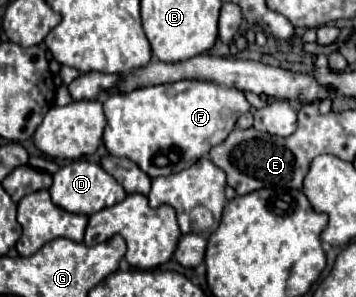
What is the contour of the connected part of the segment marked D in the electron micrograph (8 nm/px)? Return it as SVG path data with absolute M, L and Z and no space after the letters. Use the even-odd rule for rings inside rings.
M78 159L62 165L54 173L54 183L50 187L50 195L54 205L62 207L68 213L80 213L80 215L92 215L96 211L102 211L106 207L112 207L120 203L126 197L126 191L116 183L112 175L108 175L98 163Z

